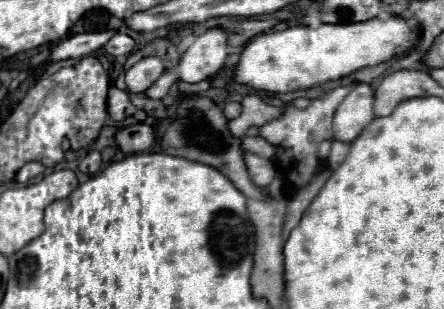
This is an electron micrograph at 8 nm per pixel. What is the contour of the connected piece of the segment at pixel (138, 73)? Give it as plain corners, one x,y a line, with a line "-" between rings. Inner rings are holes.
148,56
136,62
130,70
126,70
126,86
132,94
144,94
162,74
166,66
160,58

